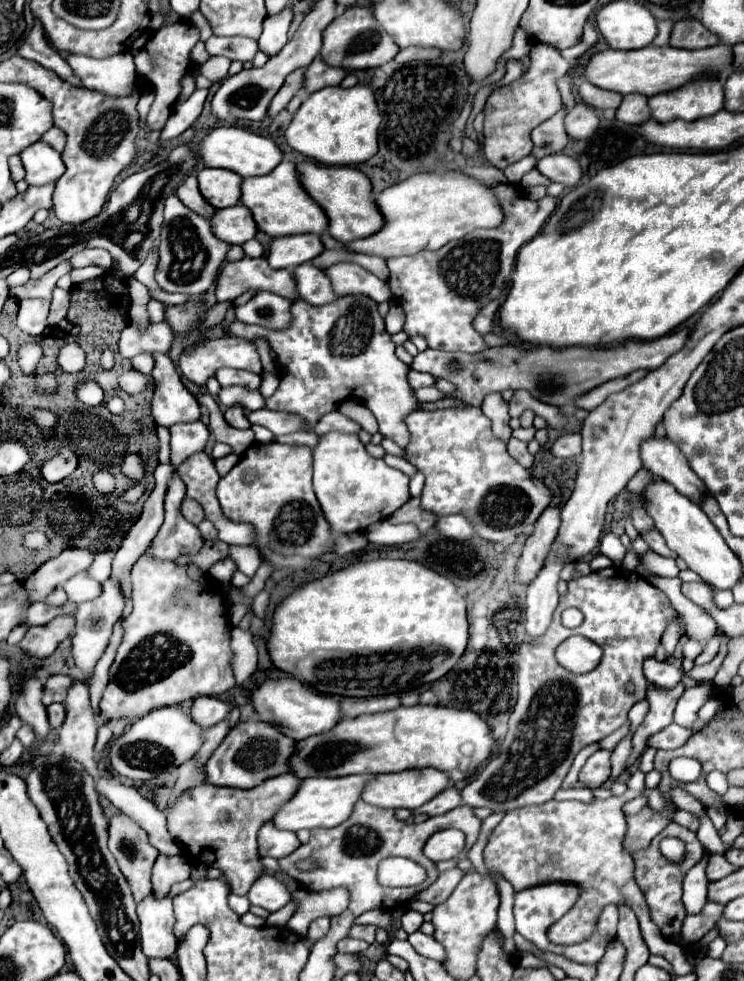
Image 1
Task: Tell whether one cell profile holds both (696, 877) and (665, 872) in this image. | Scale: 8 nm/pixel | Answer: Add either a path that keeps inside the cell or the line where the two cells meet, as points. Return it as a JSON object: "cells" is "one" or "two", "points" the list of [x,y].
{"cells":"two","points":[[687,915],[682,901],[682,895],[684,894],[684,877],[692,867],[695,867],[703,859],[705,849]]}

